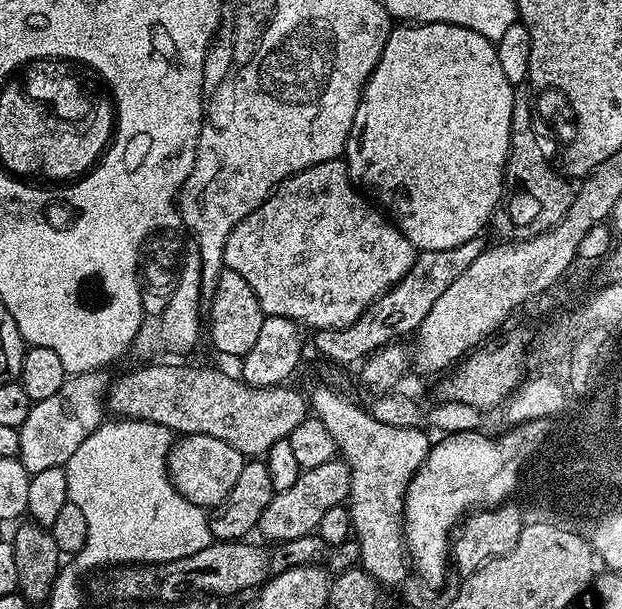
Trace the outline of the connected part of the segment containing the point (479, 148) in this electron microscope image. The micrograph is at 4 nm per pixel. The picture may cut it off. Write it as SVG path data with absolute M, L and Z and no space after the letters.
M413 23L411 26L393 27L392 33L386 38L382 58L378 58L378 66L374 66L374 70L368 75L368 81L364 83L364 92L360 95L358 110L350 126L348 145L344 148L348 174L353 184L363 189L387 213L400 233L420 252L450 250L450 246L462 246L462 242L477 239L481 235L480 231L487 226L492 211L496 207L499 209L502 204L504 167L511 144L511 110L514 108L514 96L515 87L506 78L502 65L498 62L495 43L482 38L482 34L453 24Z

